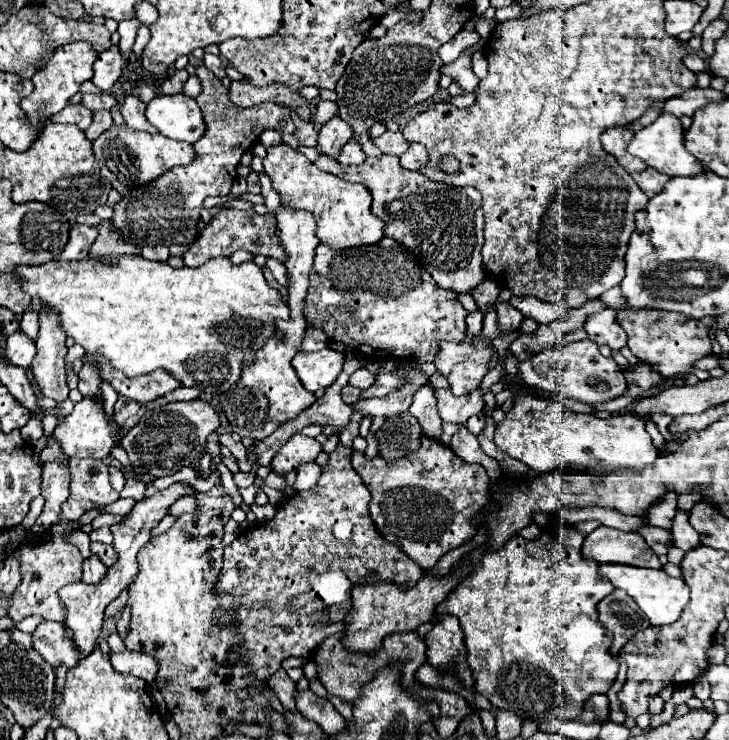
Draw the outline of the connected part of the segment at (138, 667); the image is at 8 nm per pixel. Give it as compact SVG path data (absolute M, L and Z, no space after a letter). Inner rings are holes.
M121 651L111 655L111 663L119 673L129 673L135 677L145 679L147 683L153 683L157 677L157 659L143 651Z

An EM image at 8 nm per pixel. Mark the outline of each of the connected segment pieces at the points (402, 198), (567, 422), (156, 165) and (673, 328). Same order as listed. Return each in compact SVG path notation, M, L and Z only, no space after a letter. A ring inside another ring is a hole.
M319 157L315 165L343 181L365 185L373 195L373 215L385 221L385 235L405 243L441 287L469 293L485 281L481 265L483 207L481 193L475 187L445 187L445 183L433 183L419 171L405 171L397 163L397 157L367 157L361 165L341 165L335 159Z
M519 397L515 401L513 409L507 411L505 421L495 429L495 443L503 453L523 461L537 473L585 471L605 477L617 469L641 471L647 463L653 463L659 457L657 447L651 443L651 435L645 431L645 419L641 415L629 411L599 419L591 413L567 411L561 403L539 397Z
M113 125L109 131L99 135L93 141L93 151L101 167L101 175L107 177L113 187L125 195L135 187L143 187L153 183L157 177L165 175L169 169L177 165L189 165L195 159L195 149L193 145L185 141L173 141L163 135L151 135L147 131L135 131L129 129L127 125Z
M635 309L635 311L619 311L617 323L627 333L627 347L641 361L649 363L653 371L657 371L665 379L683 377L693 367L693 361L711 355L711 341L705 319L693 319L683 313L659 311L659 309Z

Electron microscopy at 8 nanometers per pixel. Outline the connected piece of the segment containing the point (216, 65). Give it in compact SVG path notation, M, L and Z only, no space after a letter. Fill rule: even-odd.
M205 53L203 63L205 63L205 67L209 67L209 71L213 71L213 73L215 73L215 77L219 77L219 79L223 79L223 77L227 75L227 73L225 73L225 67L221 65L221 59L219 59L217 55Z

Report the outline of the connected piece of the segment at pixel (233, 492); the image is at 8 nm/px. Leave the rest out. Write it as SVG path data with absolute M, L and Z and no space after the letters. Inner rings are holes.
M217 464L217 469L219 473L221 473L221 481L223 487L231 497L233 497L233 501L237 507L243 502L243 498L241 497L240 493L238 492L237 486L233 480L233 475L229 471L229 469L223 464Z

